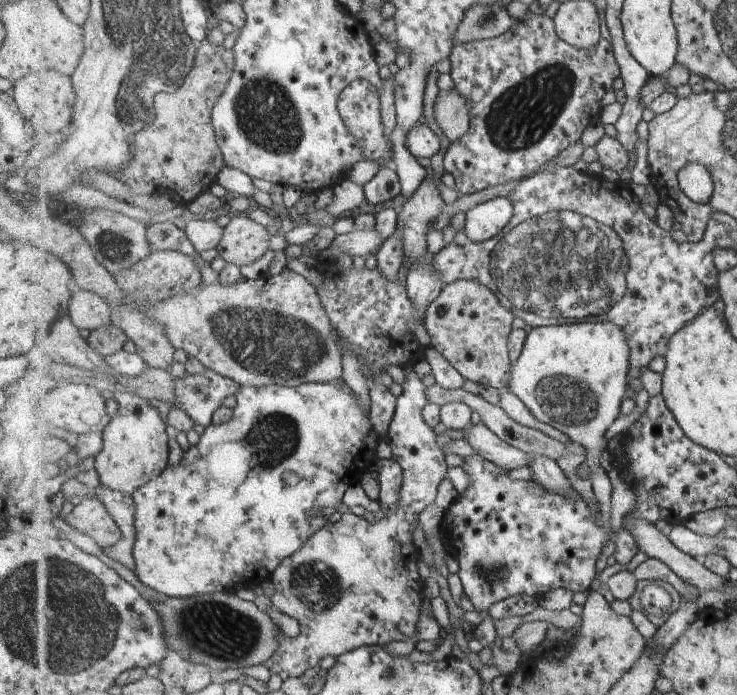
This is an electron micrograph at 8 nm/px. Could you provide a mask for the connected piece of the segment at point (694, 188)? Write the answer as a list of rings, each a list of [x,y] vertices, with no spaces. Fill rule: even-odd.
[[[699,162],[684,166],[679,172],[678,183],[683,192],[696,203],[708,203],[714,193],[711,170]]]

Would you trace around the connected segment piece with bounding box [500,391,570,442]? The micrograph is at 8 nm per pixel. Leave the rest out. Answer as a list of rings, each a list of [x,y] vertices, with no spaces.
[[[504,391],[503,394],[500,395],[500,406],[513,420],[519,422],[519,424],[540,430],[551,436],[551,438],[561,440],[561,442],[570,442],[569,436],[562,433],[560,429],[545,424],[545,422],[541,422],[541,420],[537,420],[535,414],[529,410],[525,402],[512,392]]]

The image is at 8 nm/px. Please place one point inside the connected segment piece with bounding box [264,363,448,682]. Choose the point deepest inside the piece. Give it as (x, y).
(354, 583)

